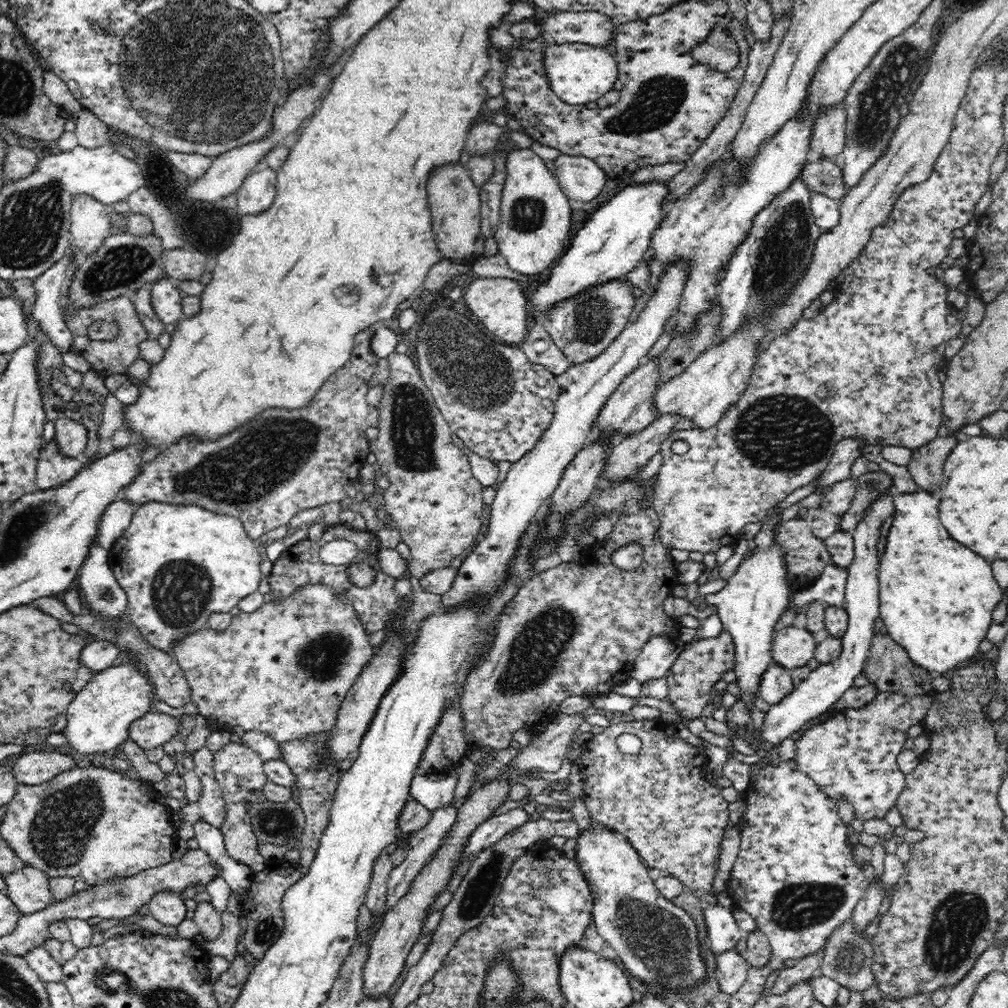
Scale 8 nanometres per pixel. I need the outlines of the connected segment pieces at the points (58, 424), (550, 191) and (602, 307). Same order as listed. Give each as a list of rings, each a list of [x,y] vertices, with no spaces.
[[[58,418],[54,423],[55,441],[59,450],[70,458],[76,458],[84,452],[88,440],[88,429],[69,418]]]
[[[529,148],[511,150],[505,162],[507,175],[501,191],[500,224],[496,228],[496,243],[500,255],[506,258],[508,267],[522,275],[536,275],[553,266],[556,258],[566,252],[566,243],[570,240],[572,210],[570,198],[564,194],[554,176],[548,171],[545,161]]]
[[[627,278],[595,286],[594,289],[582,292],[574,298],[568,298],[562,305],[552,309],[548,318],[544,318],[542,324],[571,365],[591,361],[618,338],[636,305],[636,298],[630,289],[632,286]]]

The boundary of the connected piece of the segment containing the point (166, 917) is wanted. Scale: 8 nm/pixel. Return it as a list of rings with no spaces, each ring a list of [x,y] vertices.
[[[171,889],[156,891],[147,902],[149,914],[166,926],[178,926],[186,918],[183,894]]]

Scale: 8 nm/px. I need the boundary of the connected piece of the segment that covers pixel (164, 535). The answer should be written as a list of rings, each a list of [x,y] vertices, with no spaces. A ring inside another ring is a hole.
[[[146,502],[138,505],[136,513],[131,519],[131,524],[124,531],[124,534],[117,540],[117,547],[109,550],[110,566],[116,575],[118,583],[124,594],[128,597],[128,608],[131,623],[138,626],[139,633],[143,639],[154,648],[159,648],[164,652],[169,652],[169,644],[174,639],[179,639],[188,631],[200,630],[201,627],[208,627],[208,616],[212,612],[230,612],[234,606],[238,605],[240,600],[252,592],[258,591],[262,574],[260,573],[260,564],[262,558],[258,552],[258,541],[251,539],[243,525],[236,518],[227,514],[215,514],[211,510],[206,510],[200,505],[184,505],[183,503],[166,503],[166,502]]]

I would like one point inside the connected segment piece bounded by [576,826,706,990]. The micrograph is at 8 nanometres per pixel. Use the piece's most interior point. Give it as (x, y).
(657, 941)

